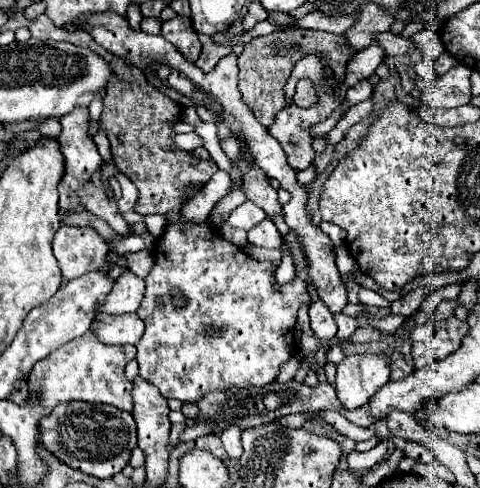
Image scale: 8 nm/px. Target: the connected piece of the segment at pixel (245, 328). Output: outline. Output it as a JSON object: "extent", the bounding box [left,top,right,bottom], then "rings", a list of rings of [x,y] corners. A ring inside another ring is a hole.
{"extent":[135,208,311,402],"rings":[[[181,208],[169,210],[165,220],[167,226],[151,250],[155,256],[155,266],[145,278],[147,292],[135,312],[145,322],[143,338],[137,344],[139,374],[147,382],[155,384],[165,398],[177,398],[181,402],[197,402],[199,394],[223,390],[227,386],[245,388],[271,384],[277,378],[281,364],[297,352],[295,322],[299,308],[303,304],[311,304],[309,284],[297,276],[287,284],[277,284],[275,266],[271,262],[251,258],[247,252],[227,242],[209,222],[187,222]],[[173,290],[181,290],[189,296],[189,304],[185,308],[177,310],[171,306]],[[213,326],[221,332],[207,334]]]}

